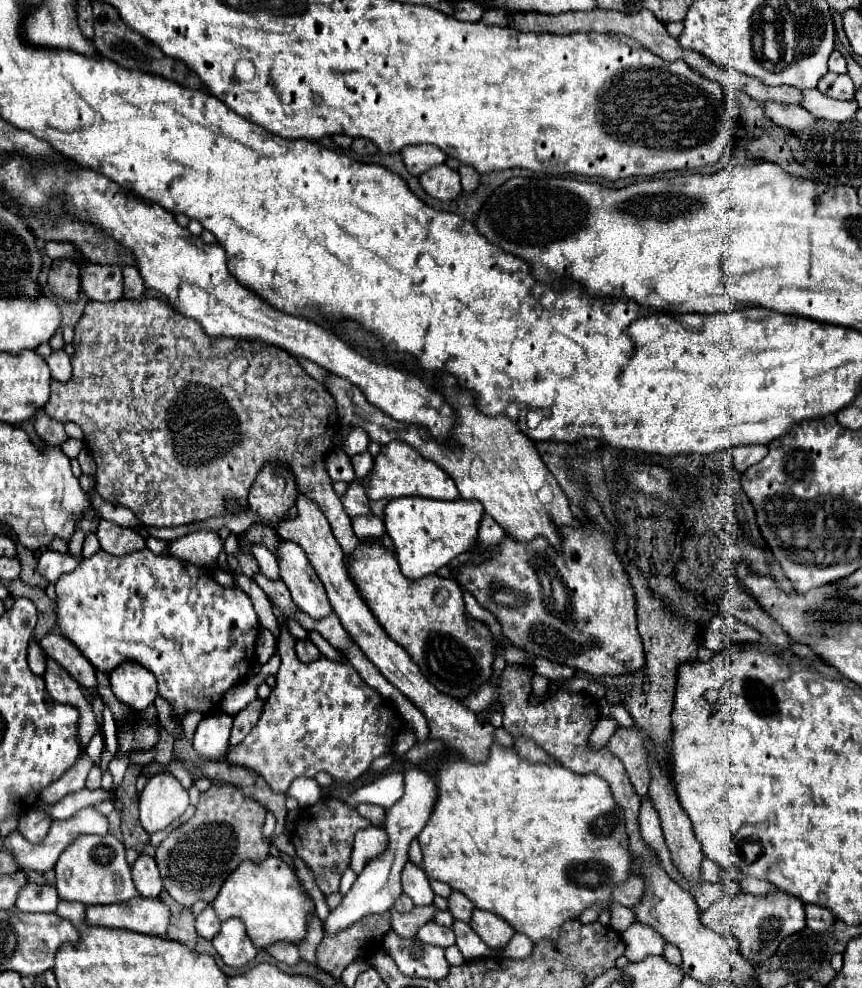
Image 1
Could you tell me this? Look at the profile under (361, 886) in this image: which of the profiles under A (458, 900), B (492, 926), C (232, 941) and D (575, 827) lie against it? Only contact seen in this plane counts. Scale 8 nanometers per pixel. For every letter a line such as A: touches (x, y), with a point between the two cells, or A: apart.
A: apart
B: apart
C: apart
D: touches (433, 804)

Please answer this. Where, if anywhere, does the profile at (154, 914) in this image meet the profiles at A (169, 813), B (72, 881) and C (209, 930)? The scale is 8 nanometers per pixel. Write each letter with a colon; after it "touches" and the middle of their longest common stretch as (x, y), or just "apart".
A: apart
B: touches (112, 903)
C: apart

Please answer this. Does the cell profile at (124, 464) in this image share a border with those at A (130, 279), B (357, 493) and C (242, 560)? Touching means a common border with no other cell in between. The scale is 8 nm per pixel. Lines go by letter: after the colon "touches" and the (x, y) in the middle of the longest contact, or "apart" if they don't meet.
A: touches (130, 298)
B: touches (343, 508)
C: apart

